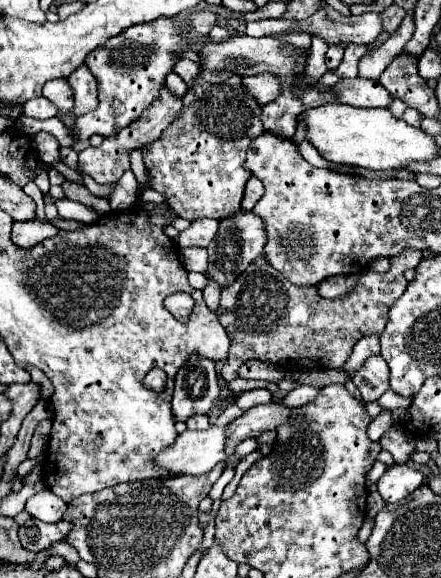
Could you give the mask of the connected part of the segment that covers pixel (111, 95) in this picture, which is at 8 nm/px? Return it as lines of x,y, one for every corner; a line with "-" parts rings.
171,17
129,27
121,35
109,39
103,47
97,47
97,51
87,57
85,65
99,83
99,107
75,119
75,125
71,129
75,137
81,141
87,141
95,133
111,137
135,121
159,97
167,73
179,59
177,53
183,53
187,47
187,41
181,37

